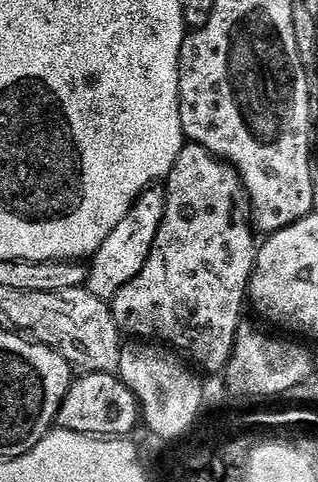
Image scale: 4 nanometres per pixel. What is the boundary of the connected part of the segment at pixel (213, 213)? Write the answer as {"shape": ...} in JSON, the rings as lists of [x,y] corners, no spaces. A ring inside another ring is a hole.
{"shape":[[[185,142],[168,174],[166,198],[166,213],[154,249],[142,273],[110,300],[112,316],[125,336],[159,341],[183,353],[201,372],[227,372],[242,326],[244,303],[246,307],[250,295],[252,270],[256,267],[258,235],[252,221],[252,198],[236,168],[210,154],[202,145],[189,142]]]}

